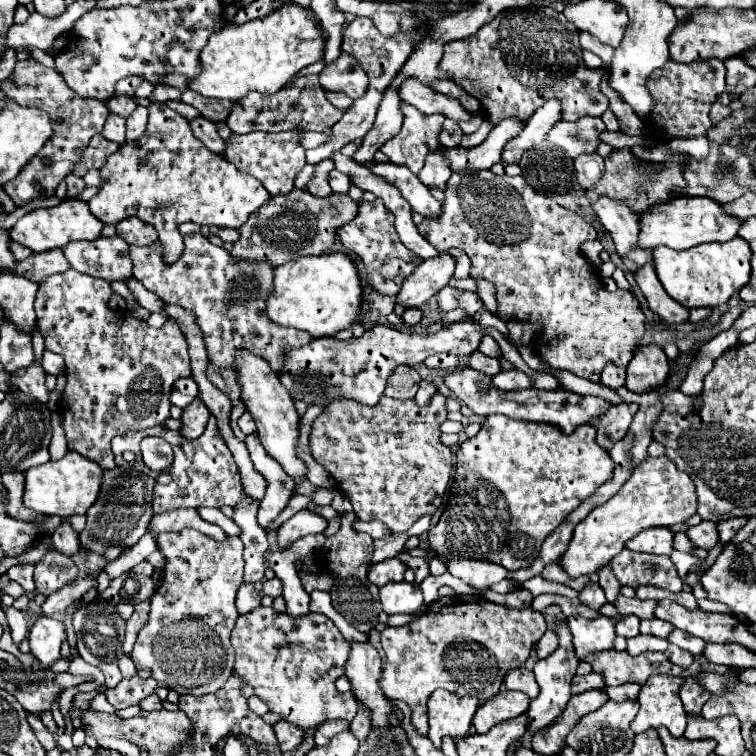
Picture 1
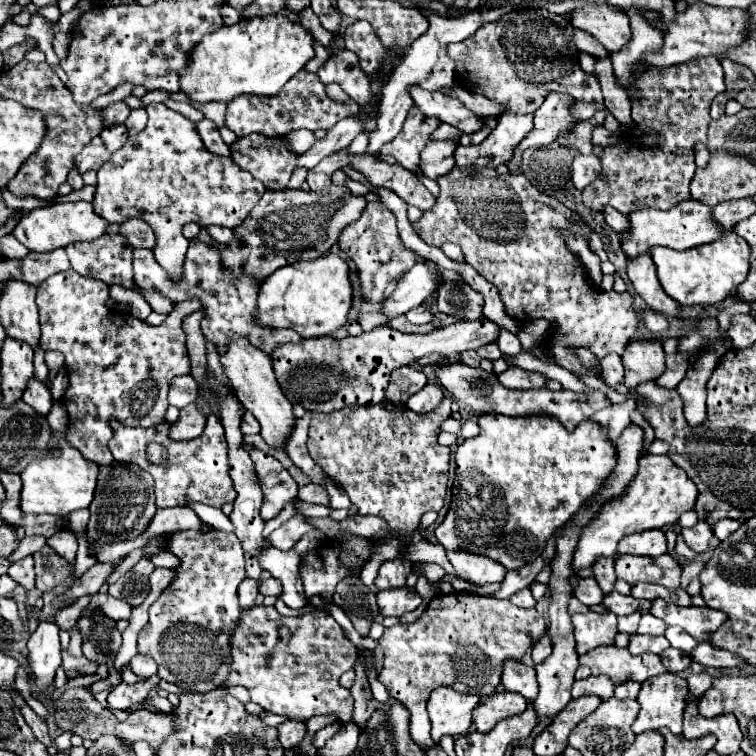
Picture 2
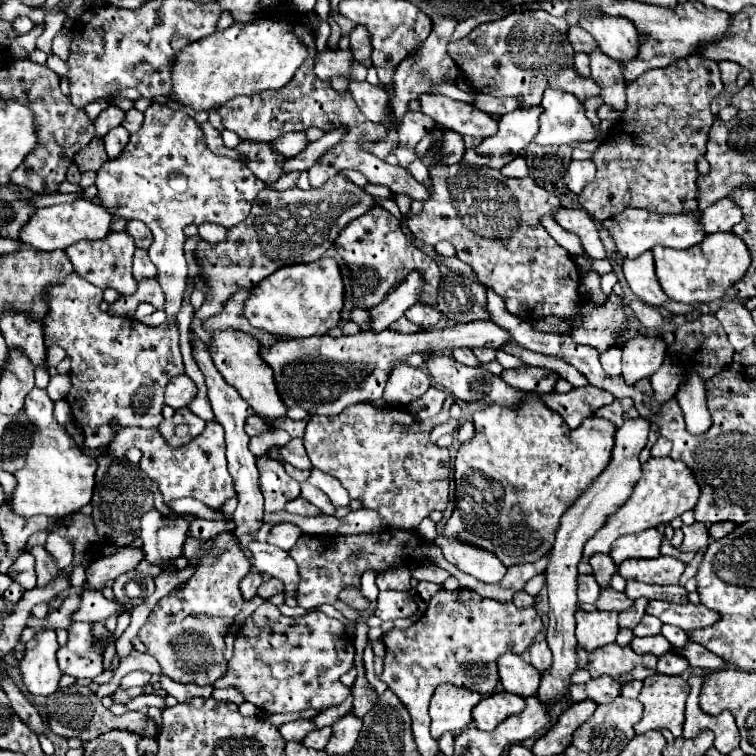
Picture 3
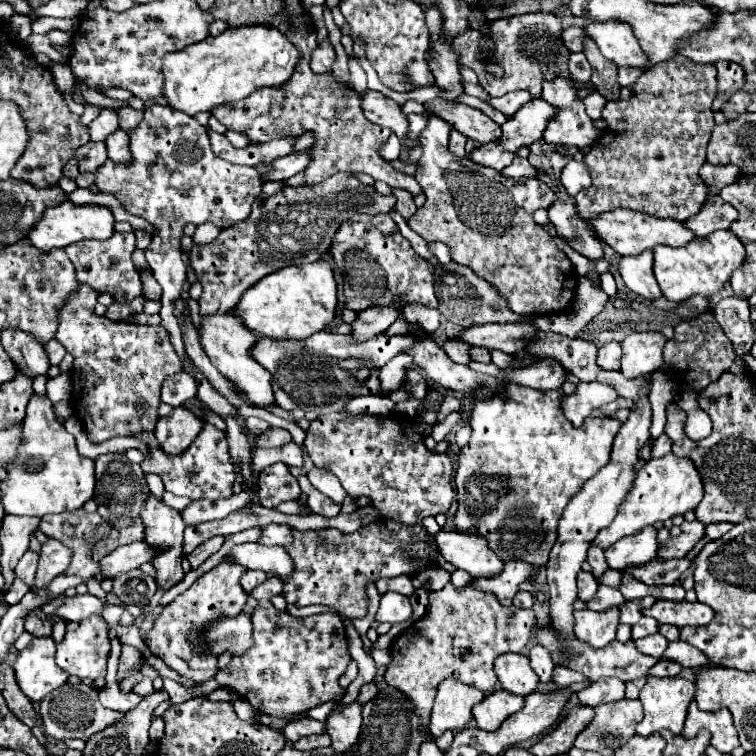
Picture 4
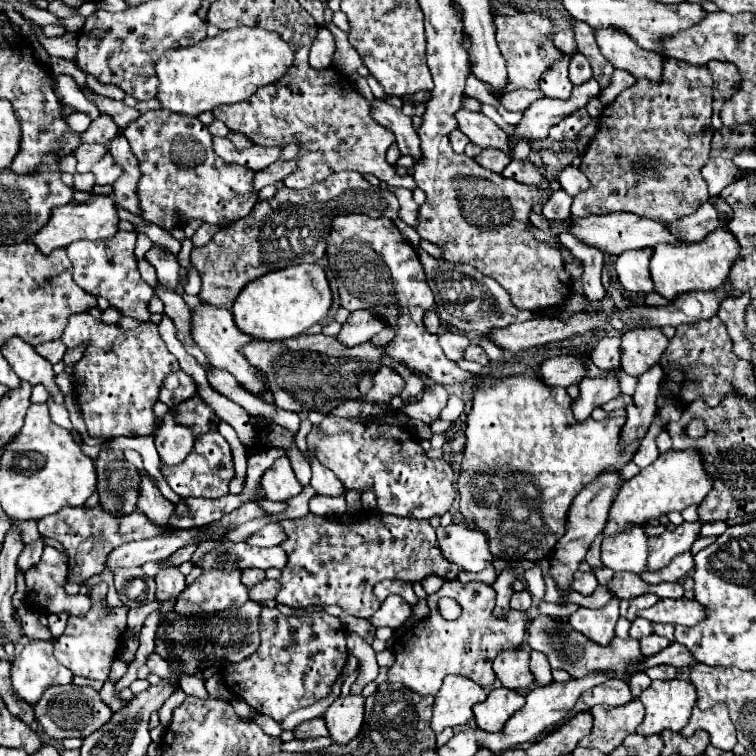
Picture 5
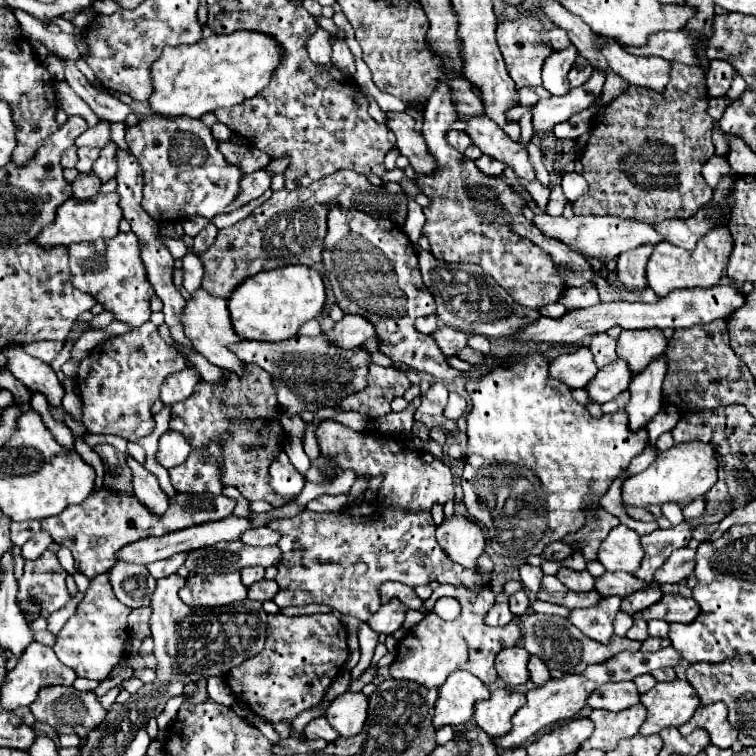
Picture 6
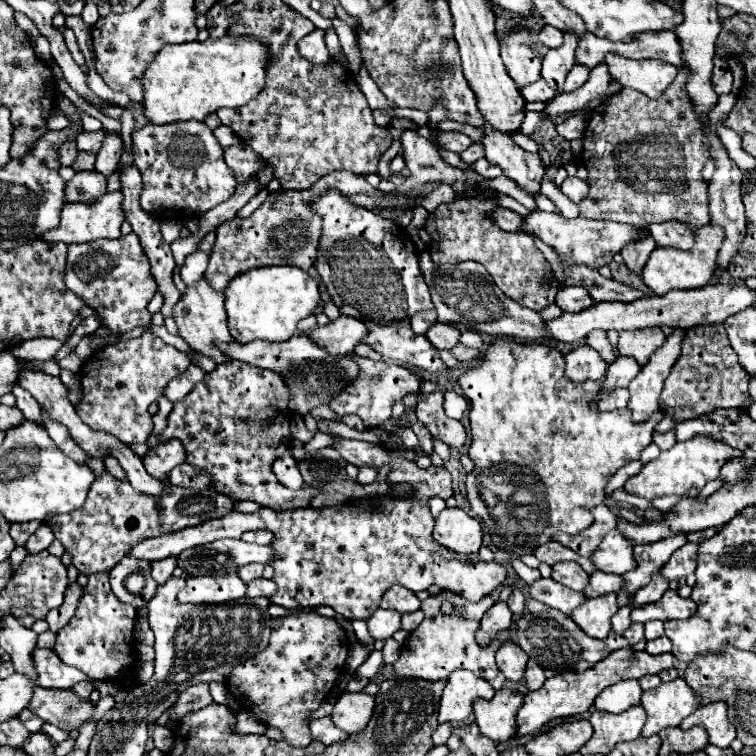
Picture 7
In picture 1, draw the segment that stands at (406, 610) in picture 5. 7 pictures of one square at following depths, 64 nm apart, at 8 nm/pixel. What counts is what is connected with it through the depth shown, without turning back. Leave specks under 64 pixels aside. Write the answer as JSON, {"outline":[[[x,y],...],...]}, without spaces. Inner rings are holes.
{"outline":[[[400,582],[380,588],[380,604],[386,614],[414,614],[422,604],[422,590],[416,584]]]}

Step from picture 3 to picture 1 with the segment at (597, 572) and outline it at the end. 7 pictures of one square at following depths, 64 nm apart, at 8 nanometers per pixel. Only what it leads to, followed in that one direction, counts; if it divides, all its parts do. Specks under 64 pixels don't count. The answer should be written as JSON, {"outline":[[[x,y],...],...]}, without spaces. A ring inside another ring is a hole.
{"outline":[[[606,564],[606,566],[602,566],[602,568],[598,570],[598,578],[600,578],[598,584],[602,586],[602,590],[604,590],[608,602],[610,602],[610,600],[616,600],[616,596],[620,594],[620,582],[618,582],[616,576],[612,574],[610,564]]]}

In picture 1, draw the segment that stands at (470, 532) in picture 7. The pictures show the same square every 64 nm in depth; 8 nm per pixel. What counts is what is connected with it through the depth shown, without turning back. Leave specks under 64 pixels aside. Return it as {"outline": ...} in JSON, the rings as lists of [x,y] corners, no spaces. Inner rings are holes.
{"outline":[[[450,560],[448,572],[456,578],[462,578],[470,586],[478,590],[478,596],[482,596],[488,586],[508,578],[508,570],[500,568],[500,564],[488,564],[482,560]]]}

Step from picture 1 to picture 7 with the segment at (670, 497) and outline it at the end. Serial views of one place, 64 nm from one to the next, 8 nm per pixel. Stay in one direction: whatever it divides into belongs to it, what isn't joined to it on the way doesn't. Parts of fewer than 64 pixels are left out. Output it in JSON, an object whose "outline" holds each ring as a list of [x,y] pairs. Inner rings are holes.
{"outline":[[[694,436],[686,442],[676,442],[670,450],[666,452],[660,452],[660,456],[652,462],[648,462],[636,476],[628,478],[626,482],[626,490],[636,494],[636,496],[642,496],[642,498],[656,498],[656,496],[664,496],[664,494],[676,494],[680,498],[686,496],[686,490],[688,488],[704,488],[704,484],[708,484],[710,480],[718,478],[720,476],[720,468],[736,458],[736,456],[742,456],[736,448],[730,448],[718,440],[712,440],[708,436]]]}

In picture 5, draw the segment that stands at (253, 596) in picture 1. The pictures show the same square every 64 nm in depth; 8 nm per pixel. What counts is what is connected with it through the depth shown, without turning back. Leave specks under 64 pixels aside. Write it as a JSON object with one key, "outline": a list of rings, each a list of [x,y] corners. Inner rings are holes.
{"outline":[[[248,568],[248,570],[242,572],[242,584],[244,584],[246,588],[252,588],[254,584],[262,582],[264,578],[266,578],[266,576],[264,576],[264,572],[262,572],[260,568]]]}

